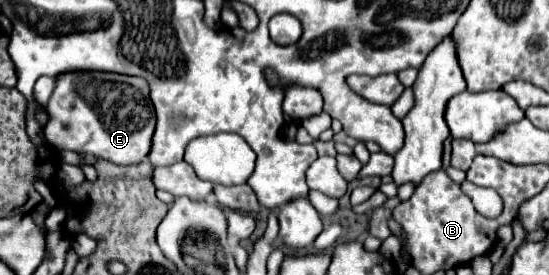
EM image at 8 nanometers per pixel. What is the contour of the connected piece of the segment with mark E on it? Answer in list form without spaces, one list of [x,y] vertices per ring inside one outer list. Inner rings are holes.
[[[73,70],[55,76],[55,90],[45,106],[47,124],[43,128],[45,138],[51,146],[59,150],[75,150],[85,154],[95,154],[99,158],[111,160],[115,164],[127,166],[137,164],[147,158],[151,150],[151,138],[155,132],[155,112],[149,100],[149,84],[137,76],[125,76],[115,72],[97,72],[97,70]]]

